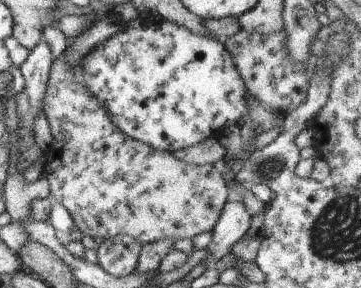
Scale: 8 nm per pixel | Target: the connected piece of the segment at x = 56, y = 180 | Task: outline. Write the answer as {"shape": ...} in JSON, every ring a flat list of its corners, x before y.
{"shape":[[66,52,62,53,51,62,50,70,48,73,48,80,46,80,46,94,44,94,44,116,50,129,52,144,48,145,46,154,44,155,45,162,41,167,42,178,46,179,49,188,49,197,51,200,58,201,70,214,74,226,84,235,91,238,112,238,117,235,130,236,134,238,136,242,141,245,147,242,154,242,154,240,162,240,162,238,174,238,174,241,182,238,194,238,197,234,204,232,212,232,222,206,226,200,226,177,224,177,218,165,191,165,178,160,173,153,160,152,160,150,151,149,150,146,142,144,137,140,126,138,112,122,110,122,109,114,106,114,106,110,102,104,96,102,96,98,90,98,89,94,86,94,86,82,84,82,84,74,82,74,82,60,81,57,78,62,66,62]]}

